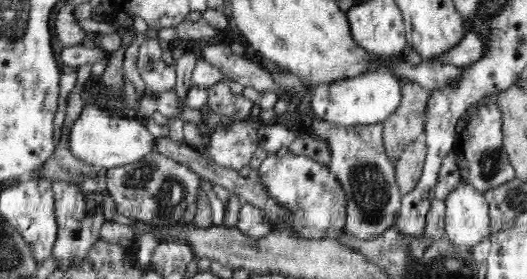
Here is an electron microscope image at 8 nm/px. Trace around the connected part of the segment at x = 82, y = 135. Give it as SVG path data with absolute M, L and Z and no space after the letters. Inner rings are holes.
M85 106L69 130L68 149L70 153L95 168L117 168L154 152L154 137L147 131L145 121L111 118L109 112L96 106Z

